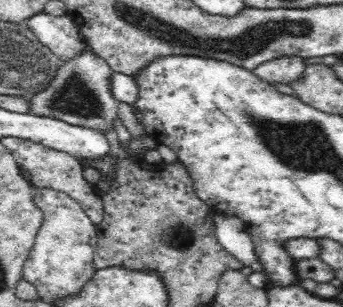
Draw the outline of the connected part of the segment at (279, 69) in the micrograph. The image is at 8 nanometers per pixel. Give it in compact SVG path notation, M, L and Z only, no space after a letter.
M281 56L261 64L252 71L269 84L281 83L289 84L291 81L300 79L304 74L307 64L303 61L305 58L300 56Z

